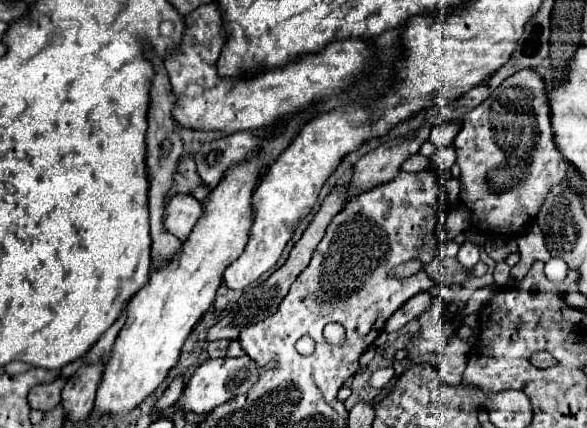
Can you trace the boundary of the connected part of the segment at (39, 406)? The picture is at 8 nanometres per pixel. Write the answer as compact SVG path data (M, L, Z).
M58 378L52 384L34 386L30 390L30 396L28 396L30 406L34 410L42 410L42 412L48 412L48 410L56 408L60 404L60 392L62 392L64 384L66 384L66 378Z

